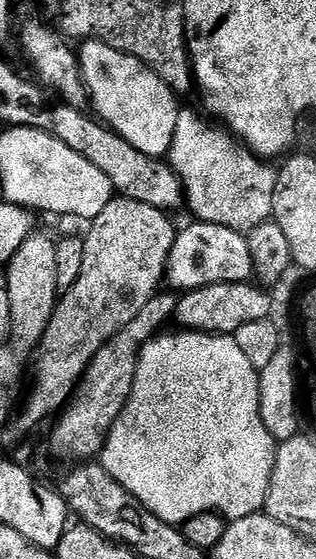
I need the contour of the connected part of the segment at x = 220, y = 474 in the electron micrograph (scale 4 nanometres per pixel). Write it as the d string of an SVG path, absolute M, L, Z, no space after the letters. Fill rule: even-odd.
M177 330L174 333L174 336L158 335L142 348L141 356L137 360L133 392L120 418L109 431L108 438L105 439L104 466L111 474L111 478L115 478L115 482L122 484L136 500L143 502L143 506L147 506L147 510L151 510L151 514L163 518L163 522L168 524L184 526L191 518L195 518L195 514L204 512L215 512L219 516L224 516L226 521L237 520L240 516L250 516L260 512L265 507L265 499L269 493L275 441L267 432L260 417L258 373L251 366L251 362L247 362L243 350L239 350L232 336L208 336L206 332L186 332L184 330Z

